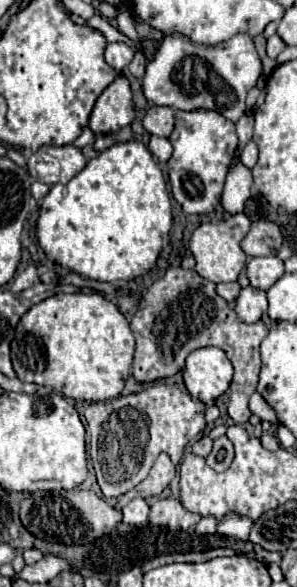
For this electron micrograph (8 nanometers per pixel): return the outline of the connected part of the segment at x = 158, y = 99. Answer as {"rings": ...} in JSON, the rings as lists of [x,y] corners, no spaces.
{"rings":[[[243,32],[235,34],[233,38],[221,42],[219,46],[201,46],[201,44],[191,42],[183,34],[167,34],[155,58],[147,64],[147,70],[143,76],[143,94],[147,102],[153,102],[157,106],[169,106],[183,112],[215,110],[223,118],[237,122],[245,112],[245,96],[257,84],[259,76],[261,76],[261,60],[255,48],[255,40],[249,34],[243,34]]]}

